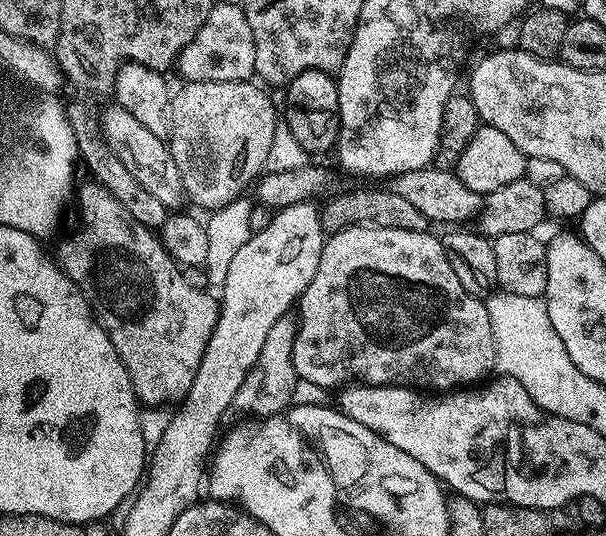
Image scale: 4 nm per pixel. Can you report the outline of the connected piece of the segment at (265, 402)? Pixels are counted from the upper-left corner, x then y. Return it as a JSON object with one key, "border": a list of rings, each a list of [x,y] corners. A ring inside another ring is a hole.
{"border":[[[292,316],[280,317],[267,331],[267,340],[263,343],[263,351],[259,355],[257,365],[251,367],[247,379],[243,379],[243,387],[235,391],[232,412],[250,413],[256,419],[275,417],[284,414],[290,408],[295,391],[295,383],[298,381],[297,372],[293,366],[293,339],[297,334],[297,328]]]}

